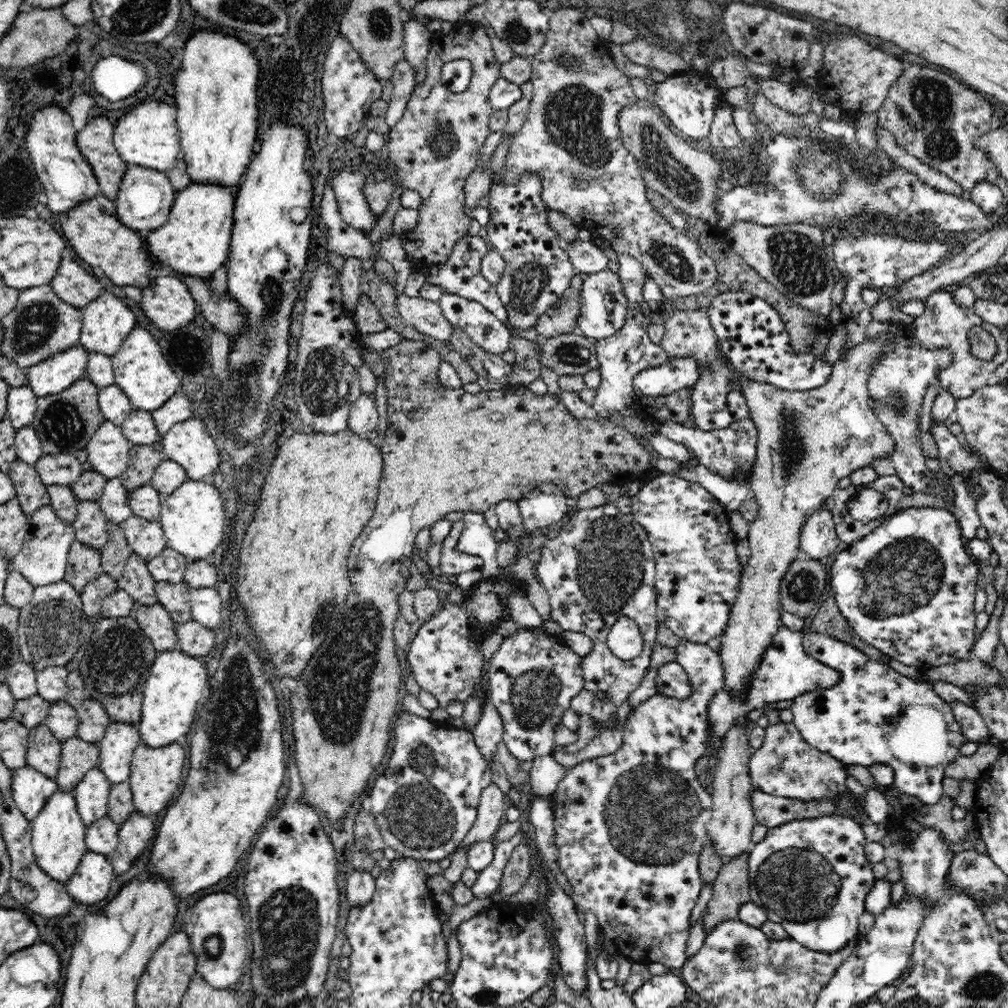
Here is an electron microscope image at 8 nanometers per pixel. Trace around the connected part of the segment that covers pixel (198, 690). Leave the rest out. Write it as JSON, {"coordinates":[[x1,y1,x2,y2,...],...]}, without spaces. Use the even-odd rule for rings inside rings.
{"coordinates":[[179,648,157,653,150,674,143,688,143,704,140,722,137,725,143,743,151,748,162,748,174,744,178,738,188,734,202,693,208,691,208,671,206,663,198,657,192,657]]}

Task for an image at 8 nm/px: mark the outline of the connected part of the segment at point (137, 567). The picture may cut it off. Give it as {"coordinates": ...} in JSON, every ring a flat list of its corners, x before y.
{"coordinates":[[134,552,128,557,124,572,117,583,120,589,128,592,141,605,158,603,155,591,157,582,148,570,147,562]]}

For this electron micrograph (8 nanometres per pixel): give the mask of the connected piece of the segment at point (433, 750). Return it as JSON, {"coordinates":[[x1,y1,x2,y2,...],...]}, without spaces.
{"coordinates":[[399,712,394,723,394,748,386,764,384,774,374,780,371,793,371,809,374,821,386,841,387,847,403,857,440,861,453,854,464,840,466,833,476,822,476,808,482,790,492,783,493,772,475,744,474,734,466,728,440,728,430,718,410,712]]}

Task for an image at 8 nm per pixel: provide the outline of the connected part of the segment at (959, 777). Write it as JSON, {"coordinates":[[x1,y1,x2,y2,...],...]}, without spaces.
{"coordinates":[[980,743,974,755,970,757,960,755,950,763,944,769,945,777,953,778,958,782,980,780,988,772,988,769,997,762,998,756,1003,750,1002,744]]}

